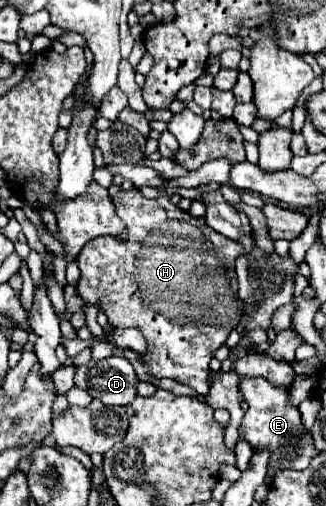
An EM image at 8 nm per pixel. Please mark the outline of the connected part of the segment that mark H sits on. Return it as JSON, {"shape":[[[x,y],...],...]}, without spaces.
{"shape":[[[133,187],[125,193],[117,193],[111,201],[117,207],[117,215],[125,223],[125,241],[107,235],[95,237],[83,247],[75,259],[81,269],[77,291],[85,303],[99,303],[113,327],[135,327],[143,333],[147,341],[147,353],[141,355],[139,361],[153,379],[171,377],[183,385],[189,385],[197,393],[207,395],[207,377],[211,375],[209,361],[213,359],[213,353],[225,343],[229,333],[239,327],[243,317],[235,261],[237,257],[251,253],[255,241],[251,233],[239,237],[237,241],[215,233],[203,217],[199,219],[179,209],[169,195],[147,199],[137,187]]]}

